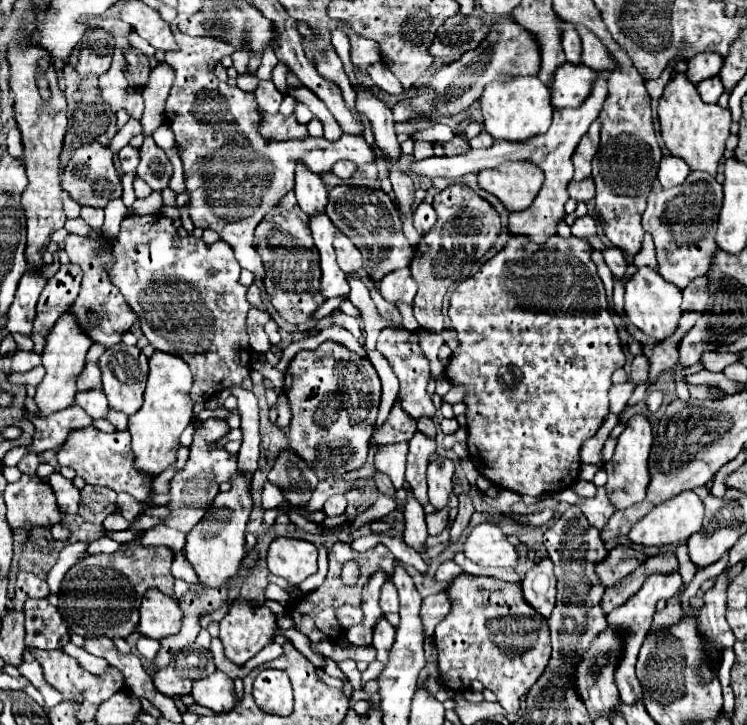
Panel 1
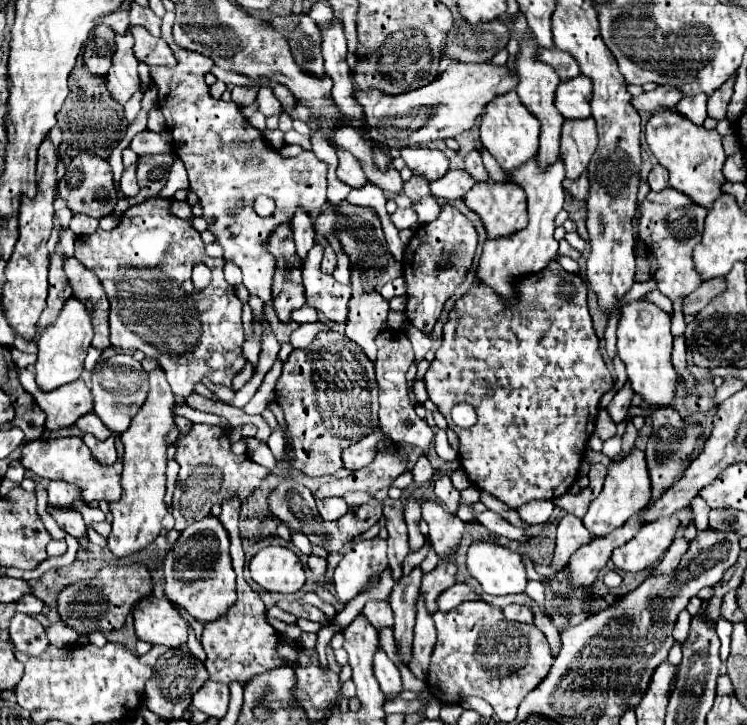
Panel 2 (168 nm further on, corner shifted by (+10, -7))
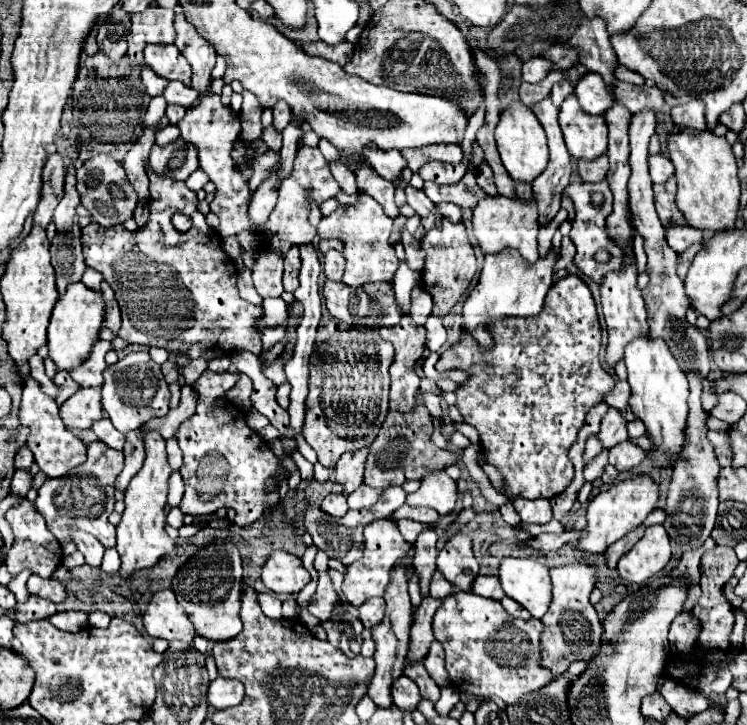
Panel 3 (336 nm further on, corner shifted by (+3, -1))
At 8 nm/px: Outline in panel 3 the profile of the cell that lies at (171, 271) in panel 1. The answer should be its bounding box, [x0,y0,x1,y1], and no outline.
[82,166,262,362]

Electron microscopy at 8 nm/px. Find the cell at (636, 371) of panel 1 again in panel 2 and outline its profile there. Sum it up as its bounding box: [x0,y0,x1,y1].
[607,384,633,424]

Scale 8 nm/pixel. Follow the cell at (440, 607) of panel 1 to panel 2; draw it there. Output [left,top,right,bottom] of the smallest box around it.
[437,584,479,612]

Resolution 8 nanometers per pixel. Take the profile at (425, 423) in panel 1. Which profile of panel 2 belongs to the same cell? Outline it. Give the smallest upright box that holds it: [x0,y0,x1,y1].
[411,456,435,486]

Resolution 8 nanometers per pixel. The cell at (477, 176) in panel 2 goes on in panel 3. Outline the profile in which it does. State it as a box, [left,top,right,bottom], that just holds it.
[476,162,498,196]

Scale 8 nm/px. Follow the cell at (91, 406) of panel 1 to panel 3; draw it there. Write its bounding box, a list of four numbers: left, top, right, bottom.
[92,418,124,450]

